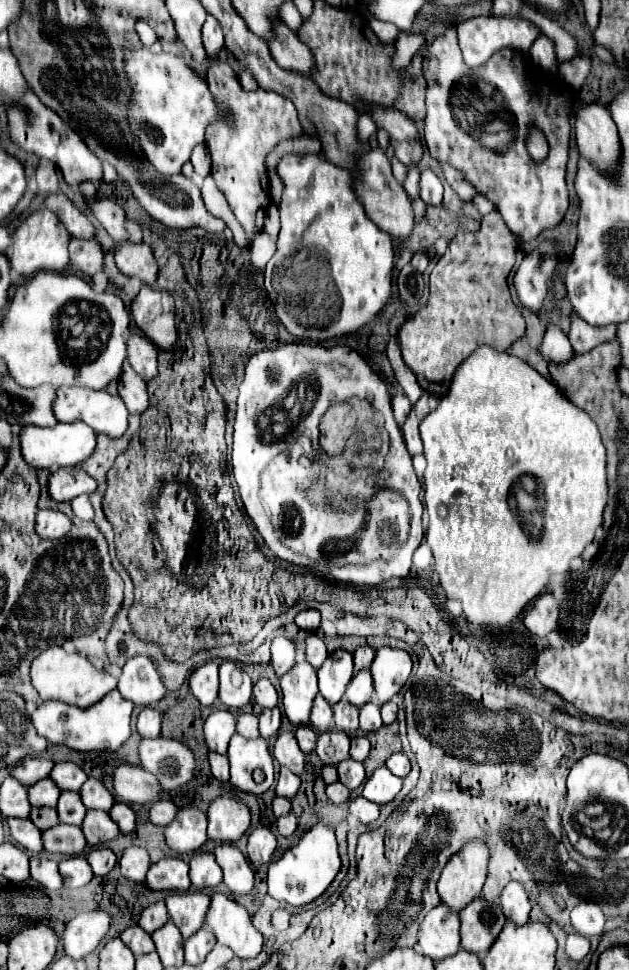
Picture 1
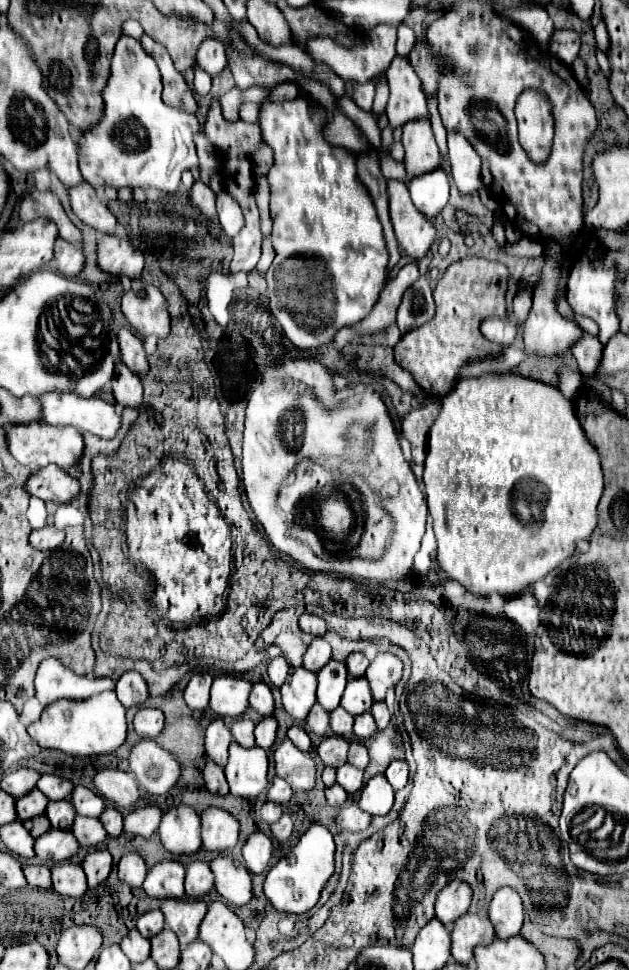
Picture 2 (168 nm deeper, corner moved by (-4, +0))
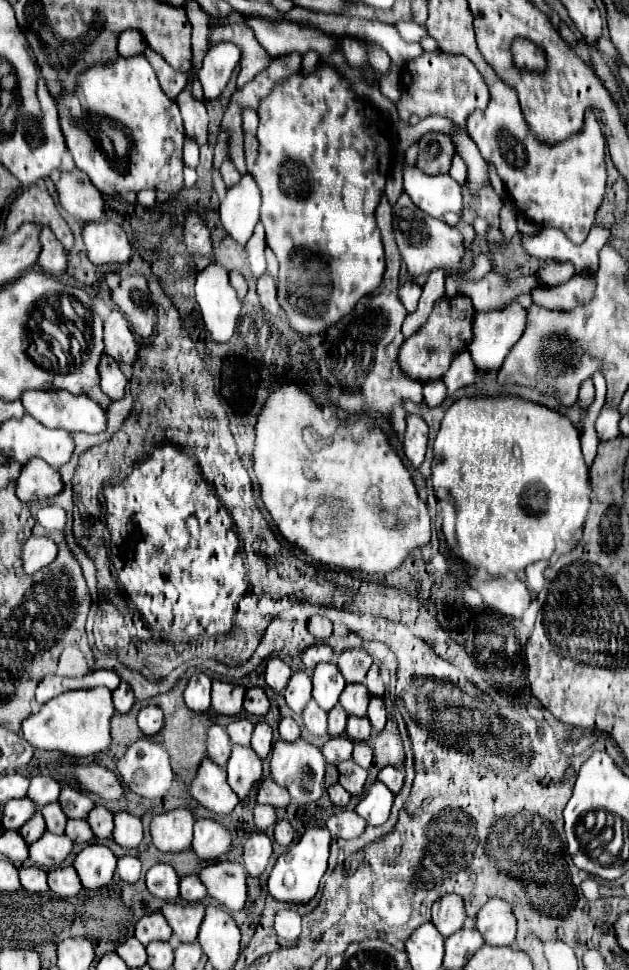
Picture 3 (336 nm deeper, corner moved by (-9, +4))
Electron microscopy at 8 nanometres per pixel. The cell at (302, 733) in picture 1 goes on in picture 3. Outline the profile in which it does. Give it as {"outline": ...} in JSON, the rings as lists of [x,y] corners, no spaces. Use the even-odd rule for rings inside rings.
{"outline":[[[280,718],[278,722],[278,734],[282,740],[288,740],[288,742],[294,742],[300,738],[300,726],[296,724],[294,718]]]}

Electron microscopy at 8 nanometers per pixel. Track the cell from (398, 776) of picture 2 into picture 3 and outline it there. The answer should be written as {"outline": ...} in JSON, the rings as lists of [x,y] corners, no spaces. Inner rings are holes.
{"outline":[[[384,766],[378,774],[378,780],[384,782],[392,794],[398,794],[402,788],[402,782],[404,782],[404,772],[394,766]]]}

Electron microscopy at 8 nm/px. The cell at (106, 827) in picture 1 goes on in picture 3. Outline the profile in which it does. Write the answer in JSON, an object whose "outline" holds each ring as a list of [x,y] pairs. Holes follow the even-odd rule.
{"outline":[[[68,820],[66,824],[66,832],[64,832],[72,842],[76,844],[84,844],[84,842],[92,842],[94,834],[88,826],[86,820]]]}

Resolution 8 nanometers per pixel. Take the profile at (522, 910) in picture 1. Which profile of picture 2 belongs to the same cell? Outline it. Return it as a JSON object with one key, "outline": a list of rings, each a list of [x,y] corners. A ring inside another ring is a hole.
{"outline":[[[501,888],[495,892],[495,900],[489,906],[489,918],[495,926],[495,934],[499,938],[517,936],[523,926],[525,908],[523,900],[511,888]]]}

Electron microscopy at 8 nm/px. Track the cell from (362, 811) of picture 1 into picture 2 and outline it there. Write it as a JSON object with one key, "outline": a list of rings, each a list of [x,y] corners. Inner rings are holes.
{"outline":[[[349,802],[345,808],[339,810],[337,814],[337,826],[349,832],[359,832],[365,830],[371,824],[371,814],[365,814],[357,802]]]}

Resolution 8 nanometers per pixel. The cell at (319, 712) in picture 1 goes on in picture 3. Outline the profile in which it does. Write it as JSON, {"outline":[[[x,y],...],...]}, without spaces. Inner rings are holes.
{"outline":[[[310,700],[302,712],[302,726],[312,736],[326,736],[326,728],[328,728],[326,718],[328,718],[328,714],[314,700]]]}

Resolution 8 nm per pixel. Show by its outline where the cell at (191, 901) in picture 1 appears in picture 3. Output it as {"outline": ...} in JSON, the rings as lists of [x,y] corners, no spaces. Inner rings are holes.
{"outline":[[[166,902],[162,906],[162,914],[168,920],[172,934],[178,942],[194,942],[198,936],[198,928],[204,918],[202,904],[182,904],[182,902]]]}

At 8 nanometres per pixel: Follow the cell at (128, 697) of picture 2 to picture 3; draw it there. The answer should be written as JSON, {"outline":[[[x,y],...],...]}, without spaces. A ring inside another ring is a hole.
{"outline":[[[122,682],[114,692],[112,692],[112,702],[114,702],[114,710],[120,714],[126,714],[132,704],[134,704],[134,694],[130,690],[130,686],[126,682]]]}

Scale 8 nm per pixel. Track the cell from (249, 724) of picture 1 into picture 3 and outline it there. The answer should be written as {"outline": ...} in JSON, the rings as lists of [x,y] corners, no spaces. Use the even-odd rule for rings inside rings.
{"outline":[[[238,718],[238,720],[232,720],[228,726],[226,726],[226,732],[230,736],[230,742],[232,744],[240,744],[240,746],[250,746],[250,736],[252,736],[252,730],[254,730],[254,724],[246,718]]]}

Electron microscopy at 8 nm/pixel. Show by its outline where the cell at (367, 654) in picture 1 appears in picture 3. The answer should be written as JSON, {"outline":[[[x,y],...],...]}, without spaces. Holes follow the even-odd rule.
{"outline":[[[348,648],[336,658],[336,666],[348,684],[360,684],[372,666],[372,658],[362,648]]]}

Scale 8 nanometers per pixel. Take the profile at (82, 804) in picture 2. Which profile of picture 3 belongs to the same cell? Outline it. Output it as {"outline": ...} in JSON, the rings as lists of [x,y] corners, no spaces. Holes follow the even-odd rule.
{"outline":[[[72,786],[62,788],[58,804],[62,806],[66,818],[86,818],[88,812],[94,808],[94,802],[86,794],[78,792]]]}

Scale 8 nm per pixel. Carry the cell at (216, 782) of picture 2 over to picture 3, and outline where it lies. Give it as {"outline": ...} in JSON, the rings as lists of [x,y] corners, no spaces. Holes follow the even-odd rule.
{"outline":[[[204,758],[198,766],[196,778],[190,784],[192,798],[214,814],[230,814],[240,798],[230,790],[226,782],[226,770],[216,766],[210,758]]]}

